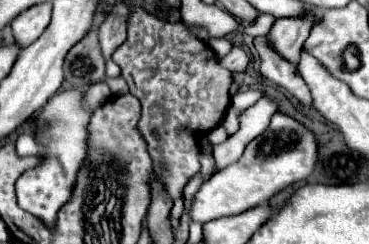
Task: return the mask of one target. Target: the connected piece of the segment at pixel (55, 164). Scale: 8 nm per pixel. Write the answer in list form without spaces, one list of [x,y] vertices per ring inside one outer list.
[[[66,89],[48,99],[48,103],[30,119],[30,129],[34,131],[36,141],[46,149],[40,157],[40,165],[24,171],[24,175],[16,181],[16,197],[18,205],[36,215],[46,227],[56,225],[56,213],[62,205],[66,205],[72,197],[78,171],[88,157],[88,123],[92,111],[86,109],[84,93],[78,89]]]

